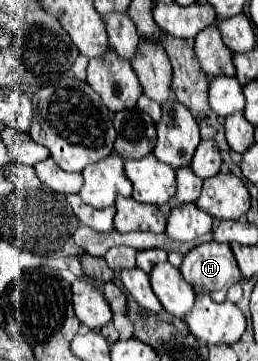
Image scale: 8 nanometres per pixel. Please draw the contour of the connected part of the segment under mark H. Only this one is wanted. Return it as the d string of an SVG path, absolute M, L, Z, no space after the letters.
M216 241L192 249L184 257L180 271L196 293L206 295L212 295L222 287L230 287L240 279L240 269L230 251L230 245Z

